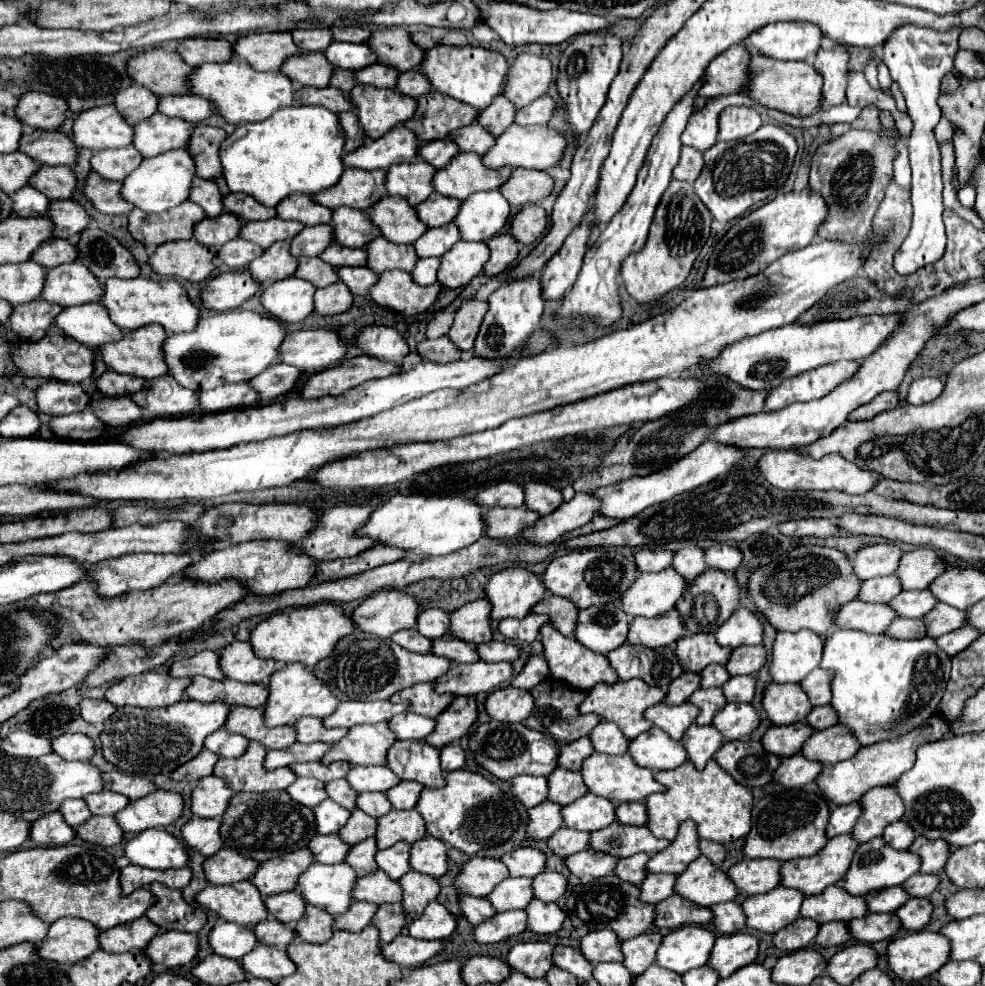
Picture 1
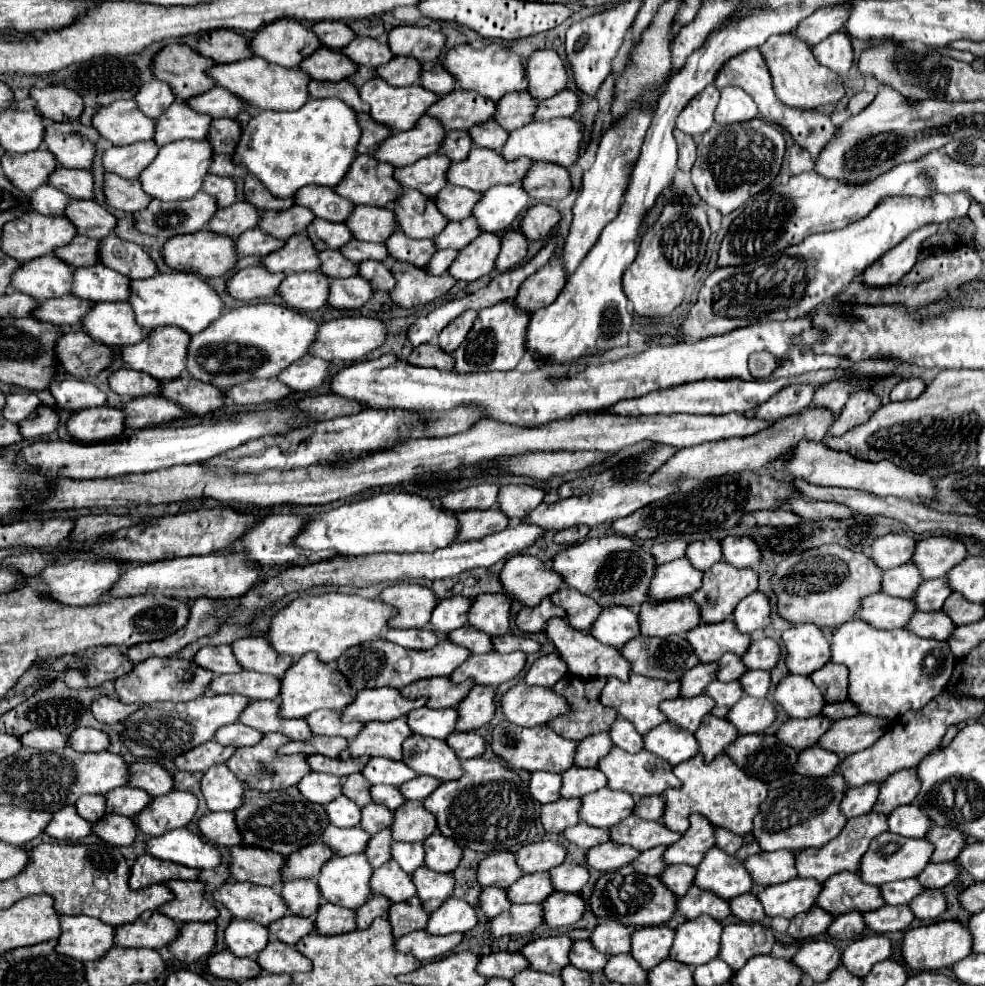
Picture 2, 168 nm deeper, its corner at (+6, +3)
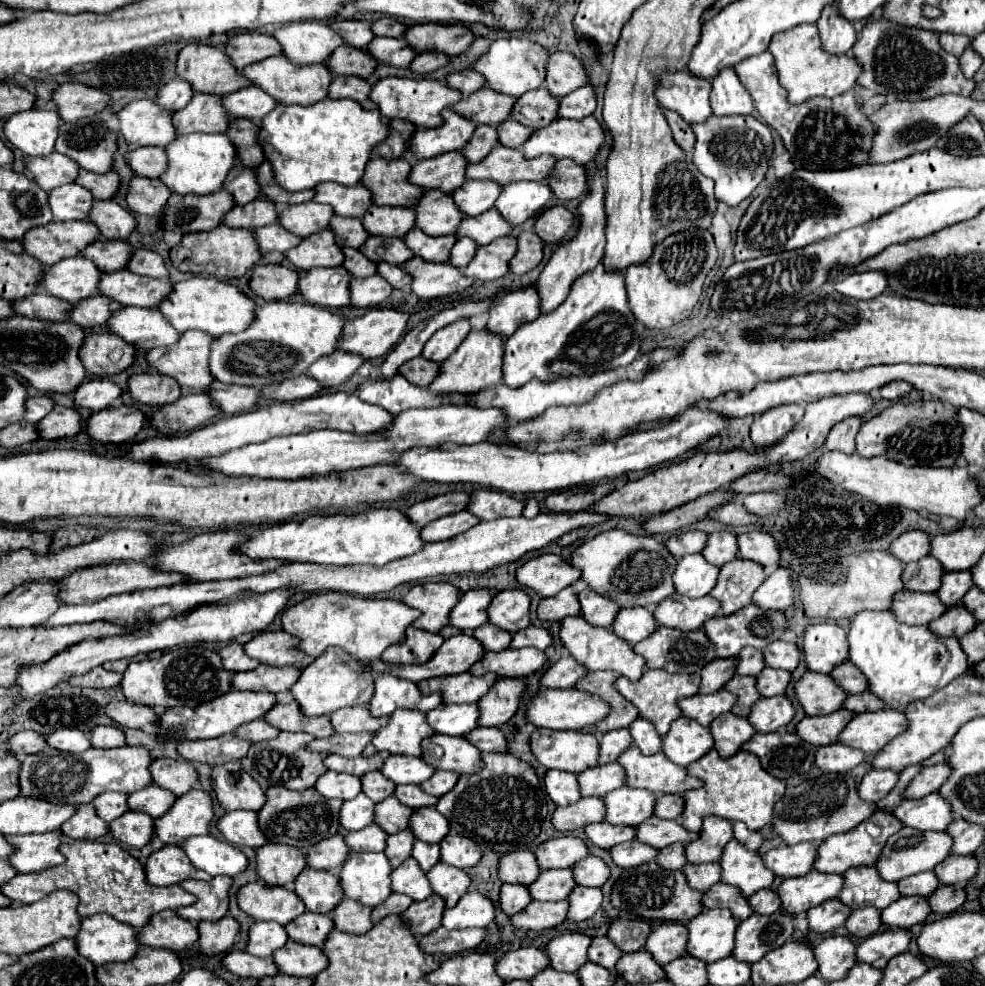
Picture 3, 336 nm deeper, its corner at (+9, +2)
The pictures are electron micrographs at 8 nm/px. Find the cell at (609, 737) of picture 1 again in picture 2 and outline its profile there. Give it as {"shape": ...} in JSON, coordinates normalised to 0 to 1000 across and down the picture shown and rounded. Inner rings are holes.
{"shape":[[[627,727],[627,729],[623,731],[623,737],[619,737],[617,743],[619,743],[619,749],[621,749],[621,754],[623,754],[625,758],[629,758],[629,760],[634,760],[634,762],[638,762],[638,764],[648,764],[648,762],[652,762],[652,745],[646,743],[644,735],[638,733],[636,729]]]}

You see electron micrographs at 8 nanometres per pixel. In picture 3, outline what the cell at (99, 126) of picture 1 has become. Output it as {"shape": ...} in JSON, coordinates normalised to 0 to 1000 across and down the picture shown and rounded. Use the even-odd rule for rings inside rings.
{"shape":[[[139,101],[129,105],[119,120],[123,122],[123,138],[133,146],[133,150],[139,148],[170,148],[174,142],[180,140],[178,128],[176,128],[176,114],[170,114],[155,101]]]}

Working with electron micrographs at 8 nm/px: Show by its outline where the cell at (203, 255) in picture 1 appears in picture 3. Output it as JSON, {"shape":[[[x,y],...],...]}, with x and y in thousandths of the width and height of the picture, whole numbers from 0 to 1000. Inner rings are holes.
{"shape":[[[222,227],[218,233],[212,235],[194,235],[188,237],[184,247],[174,252],[174,266],[182,274],[190,272],[198,278],[210,278],[220,280],[224,284],[239,284],[249,280],[251,274],[255,274],[265,262],[263,252],[259,252],[259,239],[255,239],[255,233],[239,233],[230,231],[228,227]],[[192,260],[192,262],[186,262]]]}

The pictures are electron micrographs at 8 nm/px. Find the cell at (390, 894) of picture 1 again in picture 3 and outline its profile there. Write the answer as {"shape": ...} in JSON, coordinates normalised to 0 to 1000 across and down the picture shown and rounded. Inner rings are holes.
{"shape":[[[419,870],[411,872],[405,880],[399,882],[397,886],[397,899],[405,907],[413,907],[419,913],[429,913],[440,907],[440,901],[436,899],[434,886],[421,876]]]}

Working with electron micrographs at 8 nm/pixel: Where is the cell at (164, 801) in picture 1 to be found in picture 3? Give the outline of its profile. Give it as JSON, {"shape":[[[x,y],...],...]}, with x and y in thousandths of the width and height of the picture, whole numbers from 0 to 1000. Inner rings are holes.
{"shape":[[[196,799],[188,807],[182,807],[168,828],[157,832],[157,846],[168,856],[184,856],[190,848],[210,846],[216,828],[218,822],[212,803]]]}

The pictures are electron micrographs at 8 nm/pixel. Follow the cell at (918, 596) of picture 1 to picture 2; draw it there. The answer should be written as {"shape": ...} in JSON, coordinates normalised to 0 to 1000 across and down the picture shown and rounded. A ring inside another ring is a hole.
{"shape":[[[958,585],[938,589],[936,595],[932,595],[932,601],[928,601],[928,614],[932,620],[954,620],[958,614],[958,608],[964,603],[964,595]]]}

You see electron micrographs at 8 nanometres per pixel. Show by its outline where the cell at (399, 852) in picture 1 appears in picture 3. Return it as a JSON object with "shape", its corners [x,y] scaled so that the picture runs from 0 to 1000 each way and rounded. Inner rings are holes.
{"shape":[[[423,852],[419,858],[419,870],[431,884],[436,884],[446,874],[446,856],[434,856]]]}

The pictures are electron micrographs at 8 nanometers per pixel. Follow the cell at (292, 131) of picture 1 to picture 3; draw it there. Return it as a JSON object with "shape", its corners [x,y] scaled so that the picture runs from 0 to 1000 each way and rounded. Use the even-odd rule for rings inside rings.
{"shape":[[[332,99],[316,108],[283,105],[277,114],[273,114],[265,122],[263,142],[269,150],[269,160],[277,166],[281,187],[293,195],[304,195],[304,193],[320,191],[326,185],[344,185],[350,189],[362,189],[371,176],[371,166],[377,160],[377,152],[389,142],[393,142],[395,134],[397,134],[395,122],[391,124],[391,118],[385,112],[369,112],[364,103],[352,99],[344,99],[344,101]]]}

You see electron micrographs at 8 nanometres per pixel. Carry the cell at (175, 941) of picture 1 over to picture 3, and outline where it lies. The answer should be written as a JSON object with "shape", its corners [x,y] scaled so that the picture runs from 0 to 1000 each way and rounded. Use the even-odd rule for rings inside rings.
{"shape":[[[226,929],[220,935],[204,935],[200,941],[202,941],[204,968],[216,970],[232,966],[237,961],[245,937],[235,929]]]}

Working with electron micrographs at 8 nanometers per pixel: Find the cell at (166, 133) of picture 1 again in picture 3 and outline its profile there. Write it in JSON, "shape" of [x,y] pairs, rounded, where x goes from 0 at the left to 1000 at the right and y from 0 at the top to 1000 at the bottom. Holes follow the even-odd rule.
{"shape":[[[198,95],[196,101],[182,114],[178,114],[180,136],[194,134],[228,134],[235,118],[224,105],[226,97],[220,95]]]}

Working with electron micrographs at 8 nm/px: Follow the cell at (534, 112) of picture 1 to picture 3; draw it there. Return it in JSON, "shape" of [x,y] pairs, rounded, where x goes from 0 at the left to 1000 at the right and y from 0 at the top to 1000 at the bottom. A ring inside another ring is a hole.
{"shape":[[[596,85],[568,101],[568,120],[582,120],[582,122],[594,120],[604,114],[604,108],[606,108],[604,89]]]}

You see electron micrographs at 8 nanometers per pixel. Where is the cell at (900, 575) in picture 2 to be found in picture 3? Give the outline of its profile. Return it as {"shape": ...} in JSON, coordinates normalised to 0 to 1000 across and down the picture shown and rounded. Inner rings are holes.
{"shape":[[[939,564],[935,570],[925,570],[919,574],[917,590],[921,598],[929,600],[951,600],[953,588],[957,586],[957,574],[947,564]]]}

